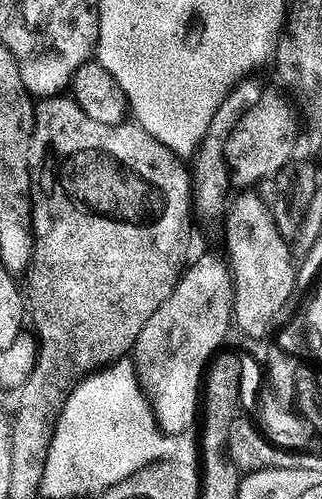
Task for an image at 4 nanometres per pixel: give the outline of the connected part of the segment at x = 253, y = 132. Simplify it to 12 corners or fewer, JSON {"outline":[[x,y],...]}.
{"outline":[[268,85],[225,141],[227,178],[250,189],[295,156],[298,119]]}

